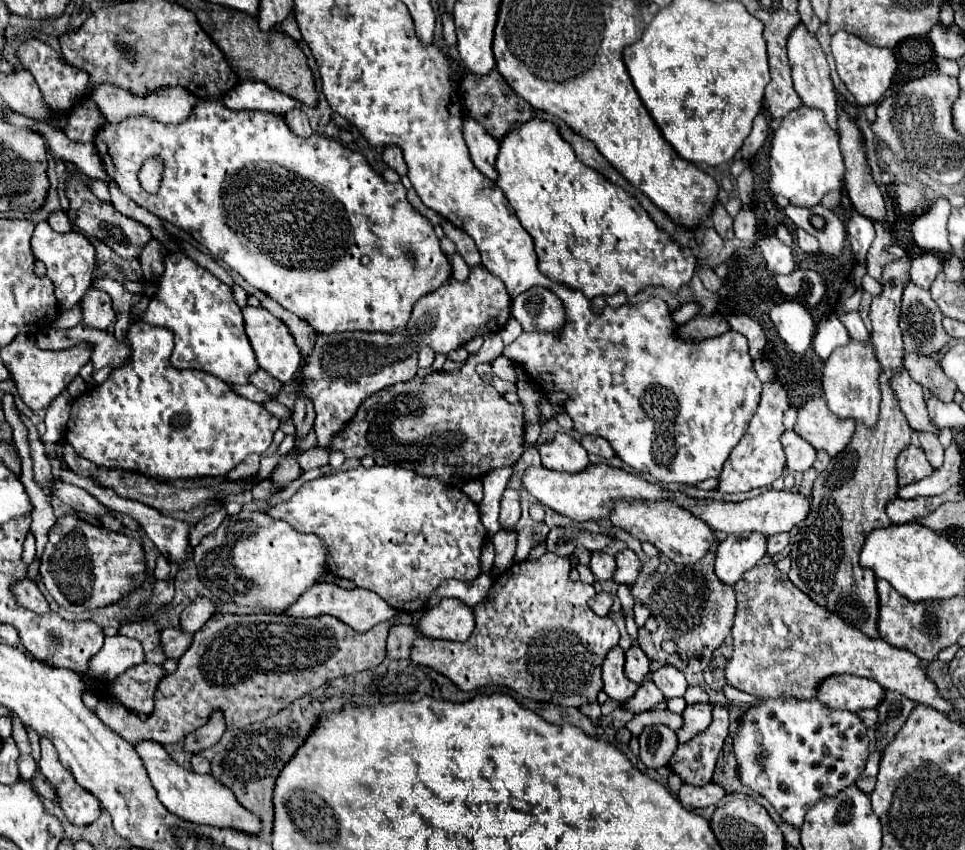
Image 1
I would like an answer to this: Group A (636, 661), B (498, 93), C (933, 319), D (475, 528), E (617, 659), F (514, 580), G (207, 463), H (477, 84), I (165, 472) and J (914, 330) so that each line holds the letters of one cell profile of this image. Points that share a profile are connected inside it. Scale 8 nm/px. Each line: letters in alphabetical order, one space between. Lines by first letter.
A
B H
C J
D
E
F
G I

